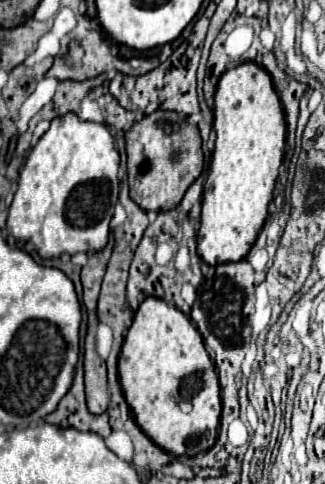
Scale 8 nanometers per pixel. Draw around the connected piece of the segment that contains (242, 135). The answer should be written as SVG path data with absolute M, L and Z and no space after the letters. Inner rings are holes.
M247 61L231 67L221 75L215 91L215 107L213 107L213 129L215 129L215 149L211 155L209 175L205 181L205 193L201 203L201 221L197 231L197 253L209 265L221 265L231 261L241 261L249 249L253 247L265 219L267 207L273 199L275 179L279 175L279 167L283 161L285 149L285 115L283 107L275 95L273 81L269 73Z

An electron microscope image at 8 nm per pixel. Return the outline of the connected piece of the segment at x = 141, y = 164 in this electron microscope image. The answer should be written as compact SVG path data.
M155 111L145 115L137 121L127 133L127 181L129 181L129 195L131 199L145 211L169 211L179 205L187 187L201 175L203 171L203 151L201 151L201 137L197 125L189 125L177 113L169 111Z

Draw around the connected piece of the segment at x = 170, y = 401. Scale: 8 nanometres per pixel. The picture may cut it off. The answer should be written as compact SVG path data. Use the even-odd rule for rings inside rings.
M147 297L135 311L119 353L119 383L137 425L163 451L195 457L217 441L221 417L221 389L217 369L209 359L201 333L175 305ZM179 401L191 401L191 411L181 411Z

